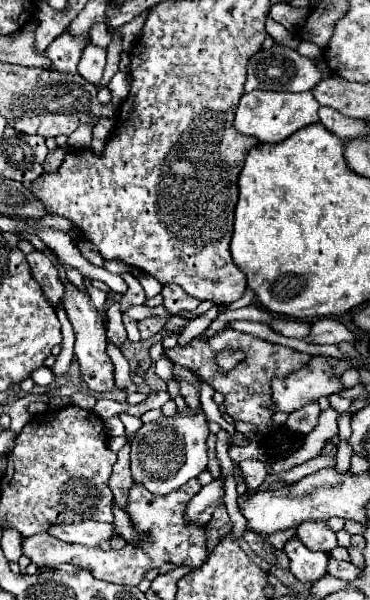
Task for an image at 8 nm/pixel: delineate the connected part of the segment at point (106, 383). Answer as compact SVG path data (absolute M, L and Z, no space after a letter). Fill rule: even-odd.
M67 283L65 285L65 295L63 295L63 305L65 305L65 311L69 315L69 321L75 329L75 357L79 361L79 367L81 367L81 379L87 383L89 389L93 391L103 391L105 389L113 389L115 387L115 379L113 379L113 373L115 373L115 367L105 351L107 347L107 335L105 335L105 325L103 325L103 319L101 315L97 313L93 301L89 299L87 293L83 293L81 289L77 289L75 285Z

